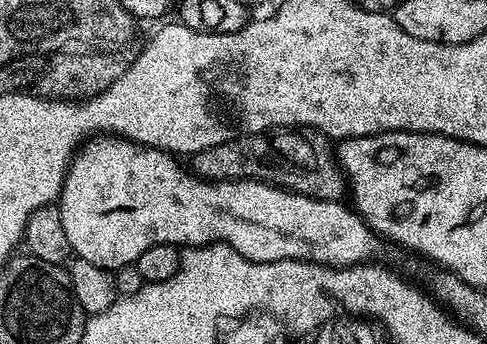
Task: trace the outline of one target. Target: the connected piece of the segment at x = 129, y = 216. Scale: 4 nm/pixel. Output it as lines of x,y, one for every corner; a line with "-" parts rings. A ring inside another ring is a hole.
100,133
87,140
68,164
58,200
62,229
66,229
66,241
70,241
72,255
115,273
119,267
135,263
150,245
163,243
184,247
224,243
242,253
242,257
251,263
297,259
327,267
364,265
375,260
372,258
380,251
380,236
365,225
363,217
357,215
347,202
295,195
275,183
253,179
209,181
180,163
183,162
175,155
156,147
143,147
141,143
132,143
123,137

